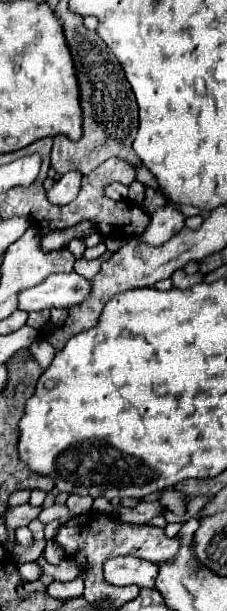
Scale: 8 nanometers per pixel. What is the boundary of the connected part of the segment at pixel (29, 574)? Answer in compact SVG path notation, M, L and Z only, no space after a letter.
M31 562L31 564L23 564L23 566L19 566L19 572L21 572L21 576L23 576L25 580L29 580L29 582L39 580L41 574L43 574L43 570L41 570L41 566L39 566L37 562Z

